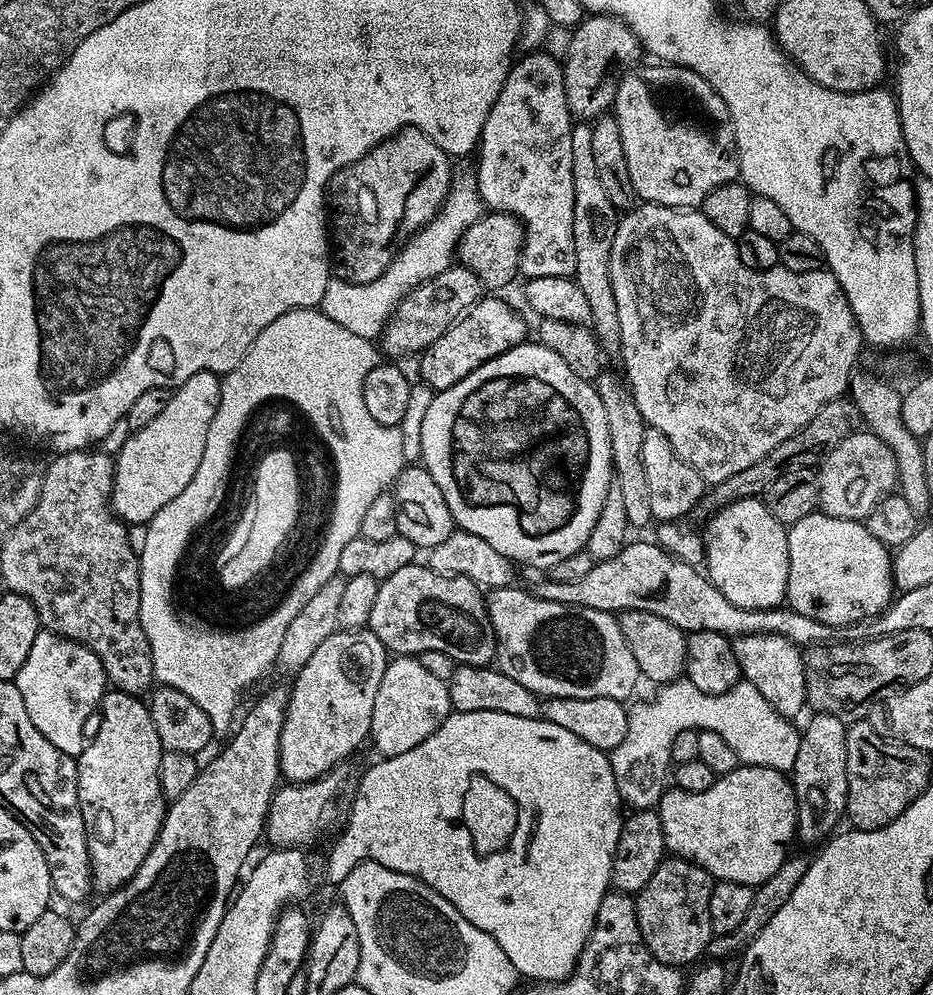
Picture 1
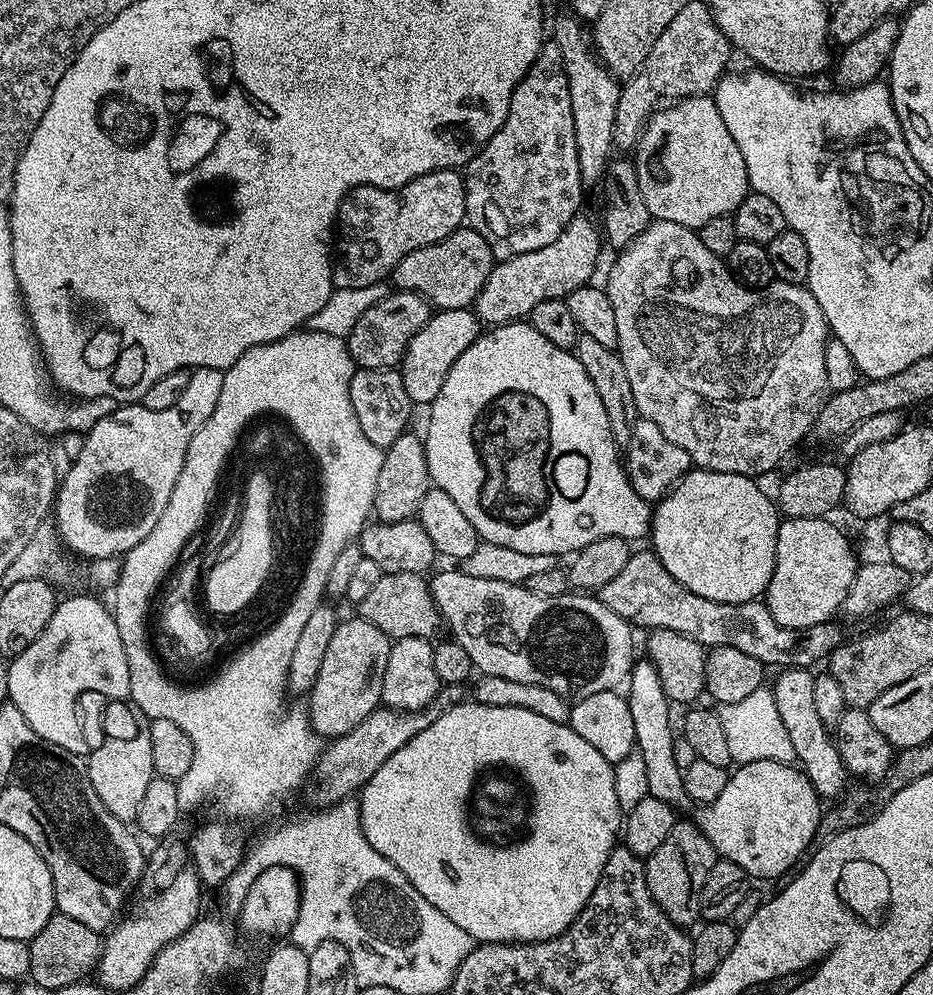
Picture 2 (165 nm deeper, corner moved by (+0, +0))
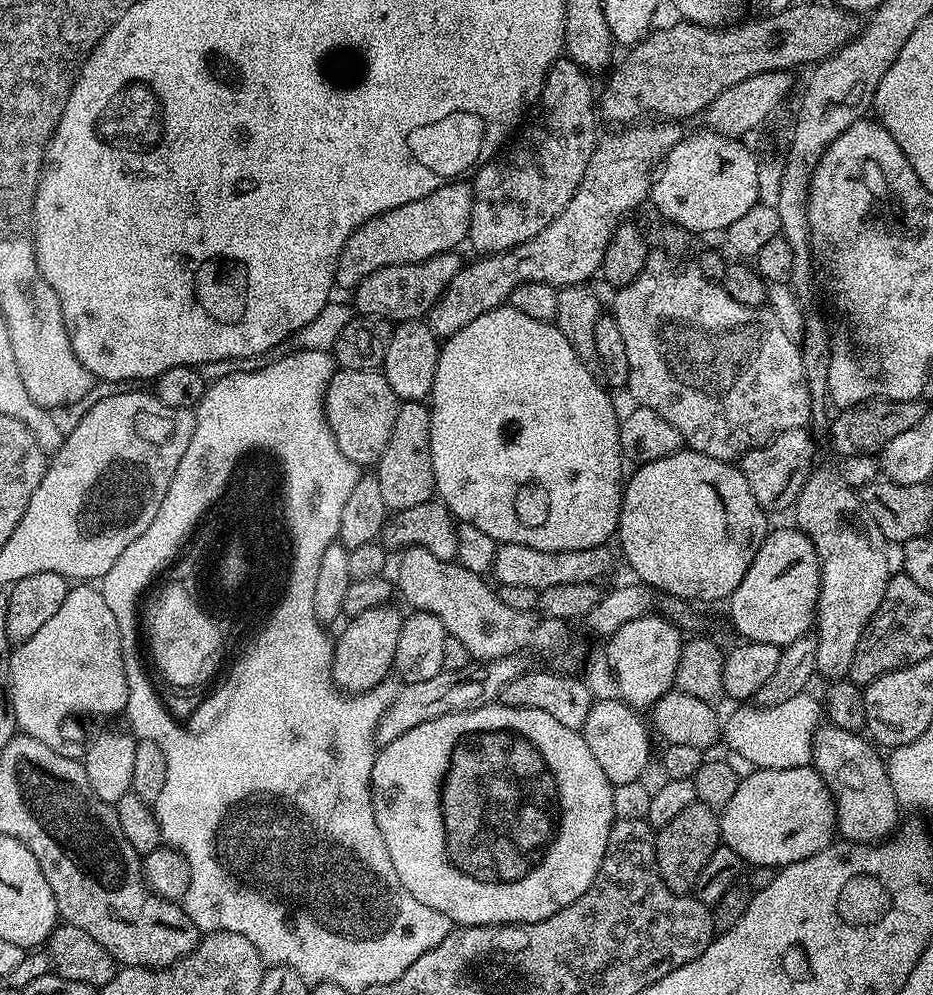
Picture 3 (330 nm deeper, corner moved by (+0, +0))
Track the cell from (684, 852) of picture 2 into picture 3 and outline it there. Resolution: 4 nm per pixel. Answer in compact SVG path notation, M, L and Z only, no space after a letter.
M699 802L686 806L682 814L656 832L656 861L664 885L674 894L689 895L695 889L698 874L702 874L702 866L710 862L710 854L721 844L720 818L713 808Z

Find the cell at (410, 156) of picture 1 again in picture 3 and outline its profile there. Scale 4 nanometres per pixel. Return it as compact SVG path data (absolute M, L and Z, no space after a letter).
M453 182L426 194L426 198L406 202L406 206L398 206L370 218L350 234L336 263L335 287L355 290L367 276L374 274L374 270L422 262L434 254L459 249L459 244L463 245L468 239L471 213L471 183Z

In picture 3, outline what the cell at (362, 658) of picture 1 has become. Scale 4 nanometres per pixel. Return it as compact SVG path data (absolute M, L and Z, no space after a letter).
M389 602L374 606L363 614L351 617L337 635L332 649L332 677L336 687L345 694L365 692L389 679L396 662L398 634L402 634L404 616Z

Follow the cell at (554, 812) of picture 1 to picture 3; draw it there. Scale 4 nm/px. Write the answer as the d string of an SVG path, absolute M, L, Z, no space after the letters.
M499 702L486 704L482 708L475 708L469 712L447 712L444 716L434 718L430 722L422 722L422 726L414 726L414 730L406 730L406 734L402 734L402 738L394 738L394 742L383 745L377 751L376 761L372 767L374 818L378 822L378 830L382 830L382 838L386 838L386 850L390 850L390 862L394 862L394 870L398 870L398 878L402 878L402 886L406 886L406 890L410 890L410 894L414 898L418 898L418 902L422 902L422 906L430 906L430 910L438 910L442 914L446 914L446 918L450 918L453 925L456 926L537 924L539 920L550 918L550 914L558 914L558 910L570 906L570 902L582 898L582 894L586 894L586 890L590 890L590 886L602 866L602 858L608 853L608 839L614 823L613 787L606 778L606 774L602 774L602 766L598 766L597 760L594 759L594 754L590 754L590 746L586 746L583 735L577 729L570 726L562 726L562 722L557 722L556 719L550 718L550 714L546 714L542 710L511 708Z

